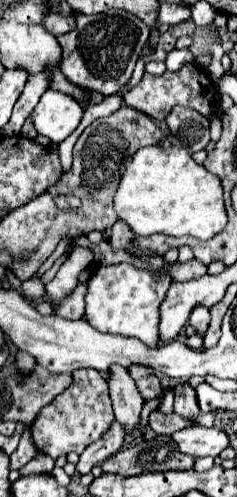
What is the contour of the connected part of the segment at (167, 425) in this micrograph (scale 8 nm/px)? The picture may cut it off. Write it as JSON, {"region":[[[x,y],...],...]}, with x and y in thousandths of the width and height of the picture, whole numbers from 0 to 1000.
{"region":[[[658,821],[658,825],[641,825],[633,837],[624,837],[624,857],[633,857],[658,873],[700,873],[700,877],[717,877],[717,873],[734,873],[734,869],[785,861],[785,857],[810,857],[810,853],[802,853],[793,845],[776,845],[768,837],[751,837],[751,833],[692,833],[692,829],[675,829],[675,825]]]}

